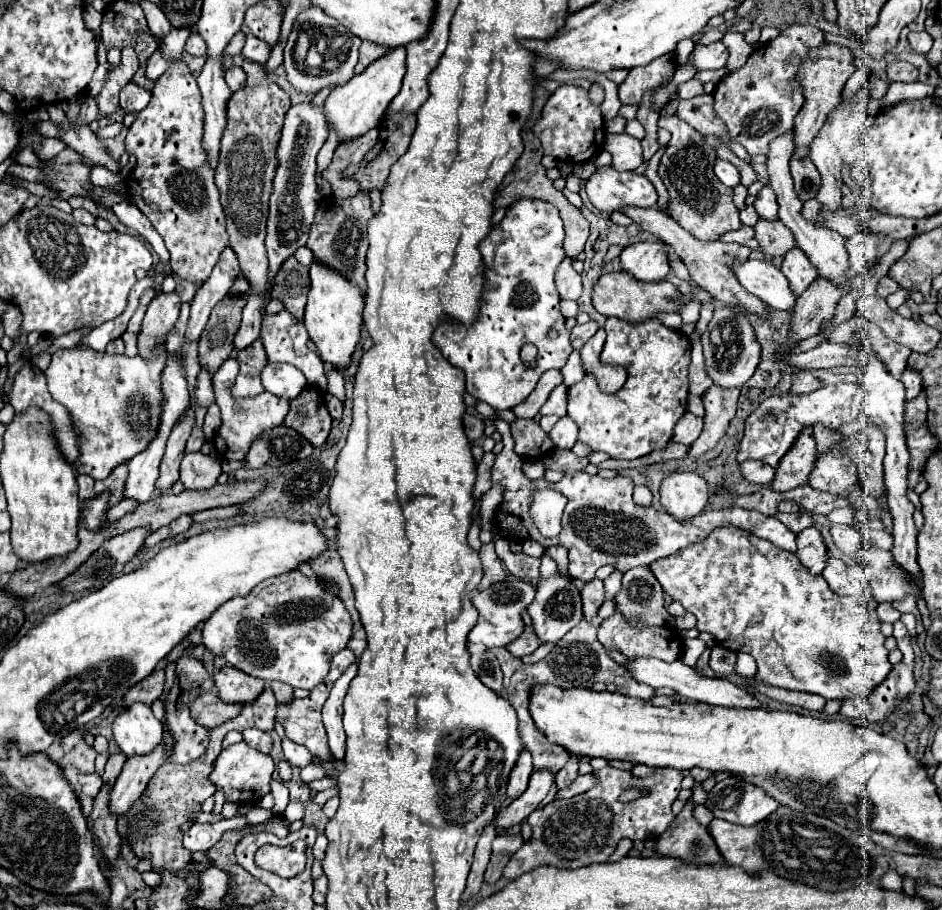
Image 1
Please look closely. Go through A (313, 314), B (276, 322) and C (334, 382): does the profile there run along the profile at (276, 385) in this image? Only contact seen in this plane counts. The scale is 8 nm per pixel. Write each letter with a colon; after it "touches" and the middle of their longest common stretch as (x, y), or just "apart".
A: apart
B: touches (292, 365)
C: apart

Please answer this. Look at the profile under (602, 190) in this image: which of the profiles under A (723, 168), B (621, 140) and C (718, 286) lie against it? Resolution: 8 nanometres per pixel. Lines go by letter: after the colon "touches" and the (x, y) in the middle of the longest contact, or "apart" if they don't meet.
A: apart
B: touches (620, 168)
C: touches (637, 207)

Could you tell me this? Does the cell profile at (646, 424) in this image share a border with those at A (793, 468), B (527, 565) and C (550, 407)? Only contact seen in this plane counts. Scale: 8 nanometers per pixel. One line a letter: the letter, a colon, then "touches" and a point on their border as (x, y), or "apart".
A: apart
B: apart
C: touches (566, 402)

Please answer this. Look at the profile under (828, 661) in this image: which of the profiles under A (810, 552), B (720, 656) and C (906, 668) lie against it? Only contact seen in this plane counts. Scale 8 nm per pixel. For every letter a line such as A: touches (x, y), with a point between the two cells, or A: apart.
A: touches (805, 567)
B: touches (726, 648)
C: touches (871, 689)

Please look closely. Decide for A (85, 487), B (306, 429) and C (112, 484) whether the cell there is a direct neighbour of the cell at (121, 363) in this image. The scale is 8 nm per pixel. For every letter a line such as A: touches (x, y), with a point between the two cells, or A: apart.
A: touches (88, 475)
B: apart
C: touches (112, 470)

